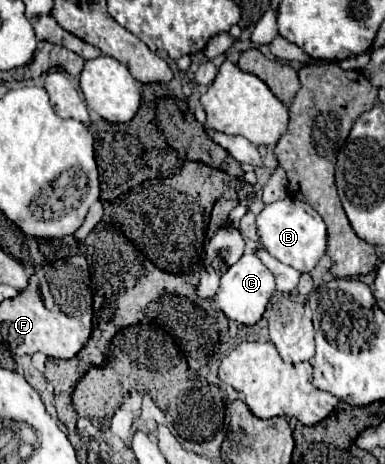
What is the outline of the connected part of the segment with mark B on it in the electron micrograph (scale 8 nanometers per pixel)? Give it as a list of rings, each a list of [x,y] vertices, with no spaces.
[[[284,198],[274,204],[268,204],[258,214],[256,224],[260,234],[260,244],[274,258],[296,268],[298,272],[312,272],[318,260],[326,252],[326,224],[308,202],[302,202],[296,198]]]

